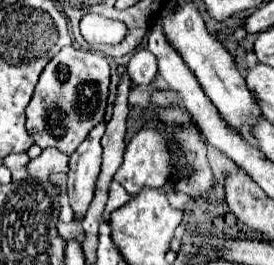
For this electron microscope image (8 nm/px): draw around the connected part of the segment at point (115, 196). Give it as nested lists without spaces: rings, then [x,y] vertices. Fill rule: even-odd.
[[[113,181],[111,183],[111,189],[109,189],[109,201],[105,205],[105,215],[109,217],[109,213],[113,213],[115,209],[123,207],[129,201],[131,201],[131,195],[121,185],[117,185],[117,181]]]

